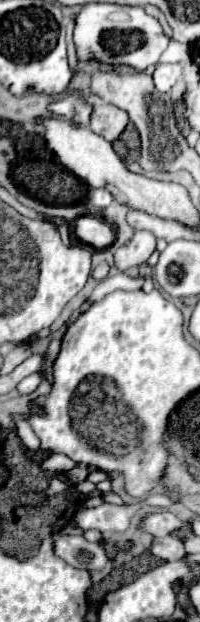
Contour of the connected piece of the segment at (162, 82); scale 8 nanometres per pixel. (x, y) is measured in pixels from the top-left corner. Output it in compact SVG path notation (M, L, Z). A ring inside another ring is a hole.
M158 64L154 70L154 84L160 92L168 92L182 76L182 66L178 64Z

